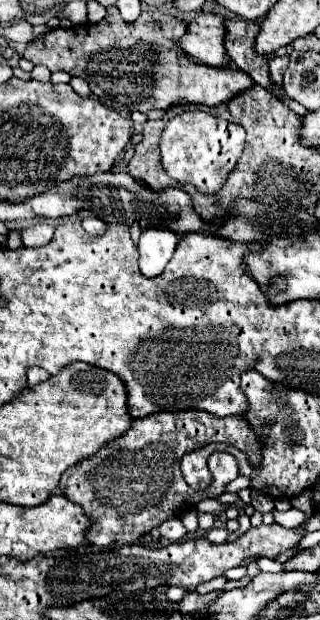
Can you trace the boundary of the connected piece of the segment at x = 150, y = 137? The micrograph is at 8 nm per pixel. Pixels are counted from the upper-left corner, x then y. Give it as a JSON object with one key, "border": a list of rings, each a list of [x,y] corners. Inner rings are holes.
{"border":[[[170,108],[164,118],[160,120],[148,120],[144,122],[144,138],[136,144],[134,158],[128,162],[128,172],[136,178],[152,186],[154,190],[162,190],[164,186],[174,186],[172,178],[166,174],[162,162],[160,162],[160,148],[158,140],[166,126],[166,122],[176,114],[176,108]]]}

